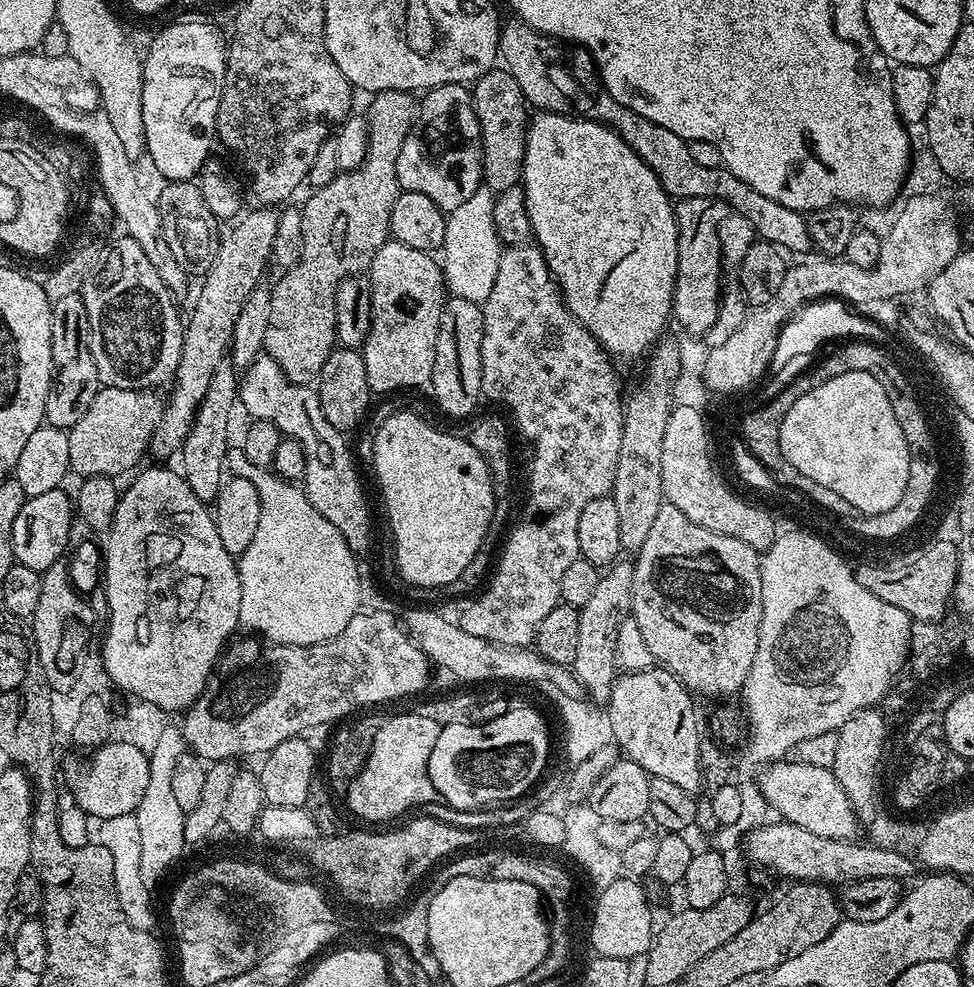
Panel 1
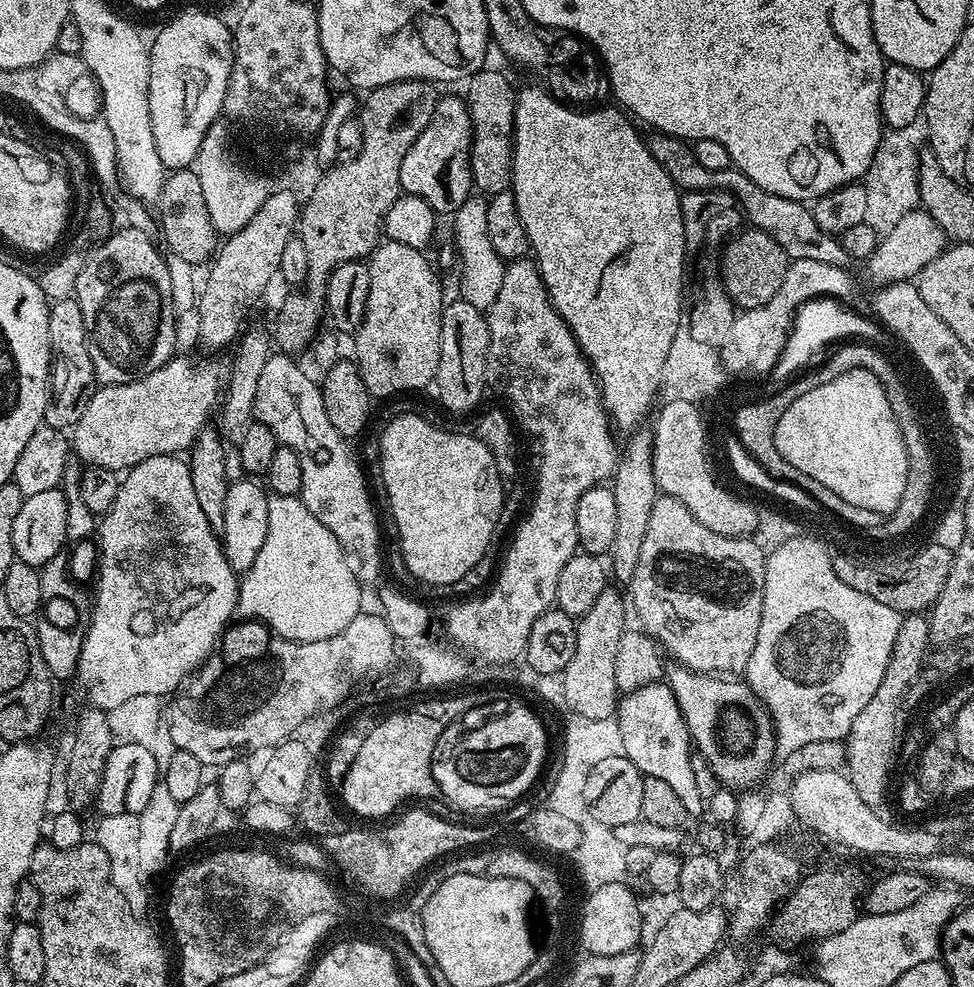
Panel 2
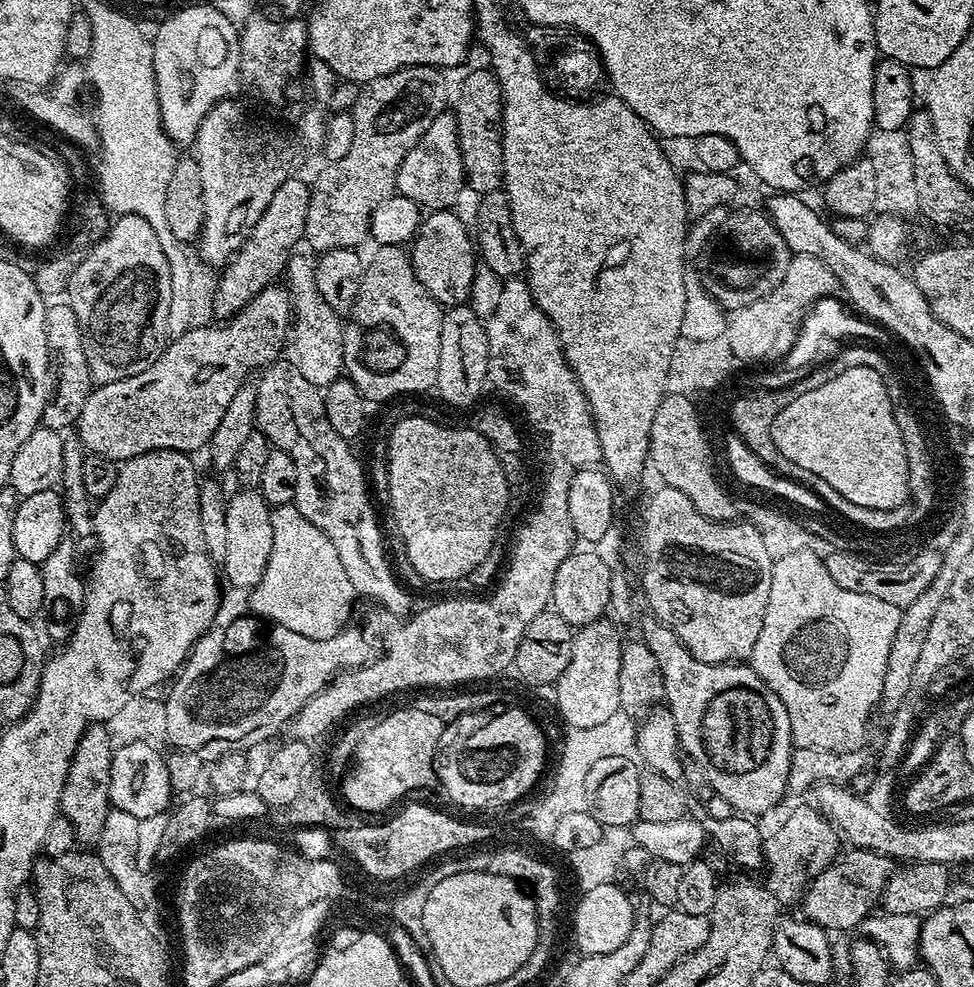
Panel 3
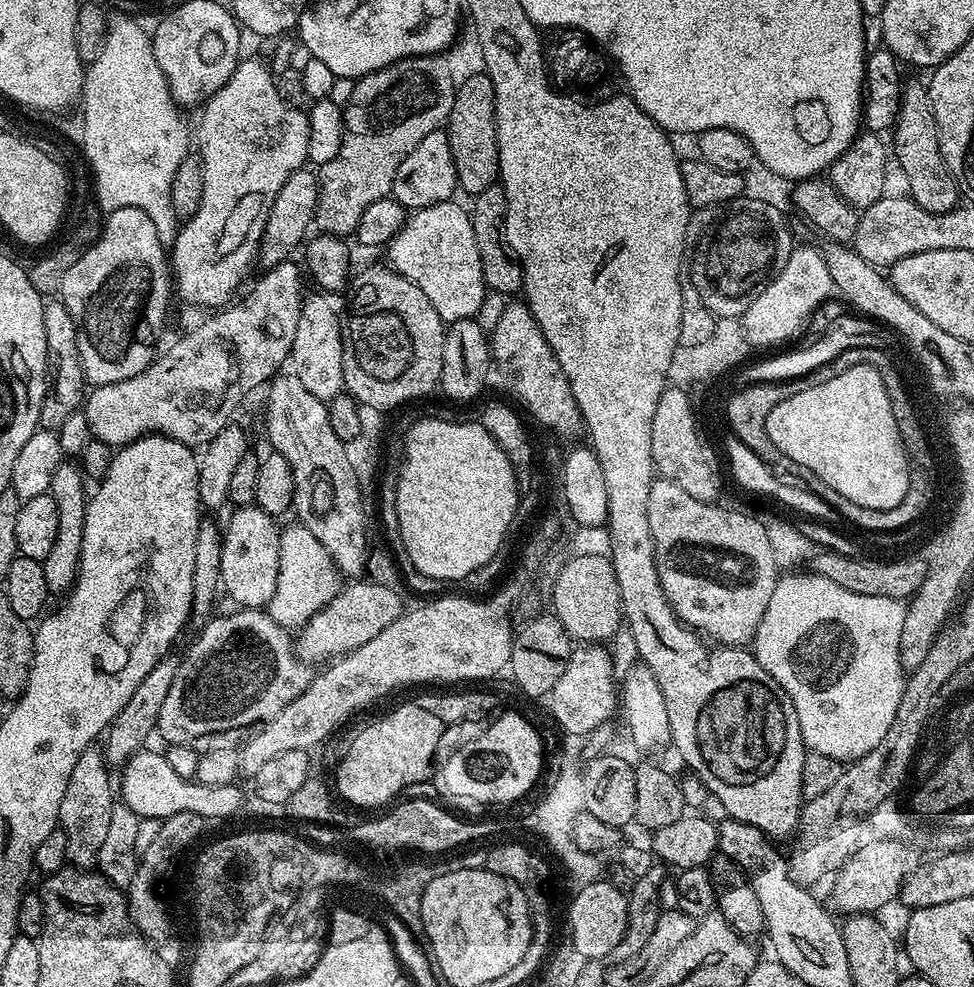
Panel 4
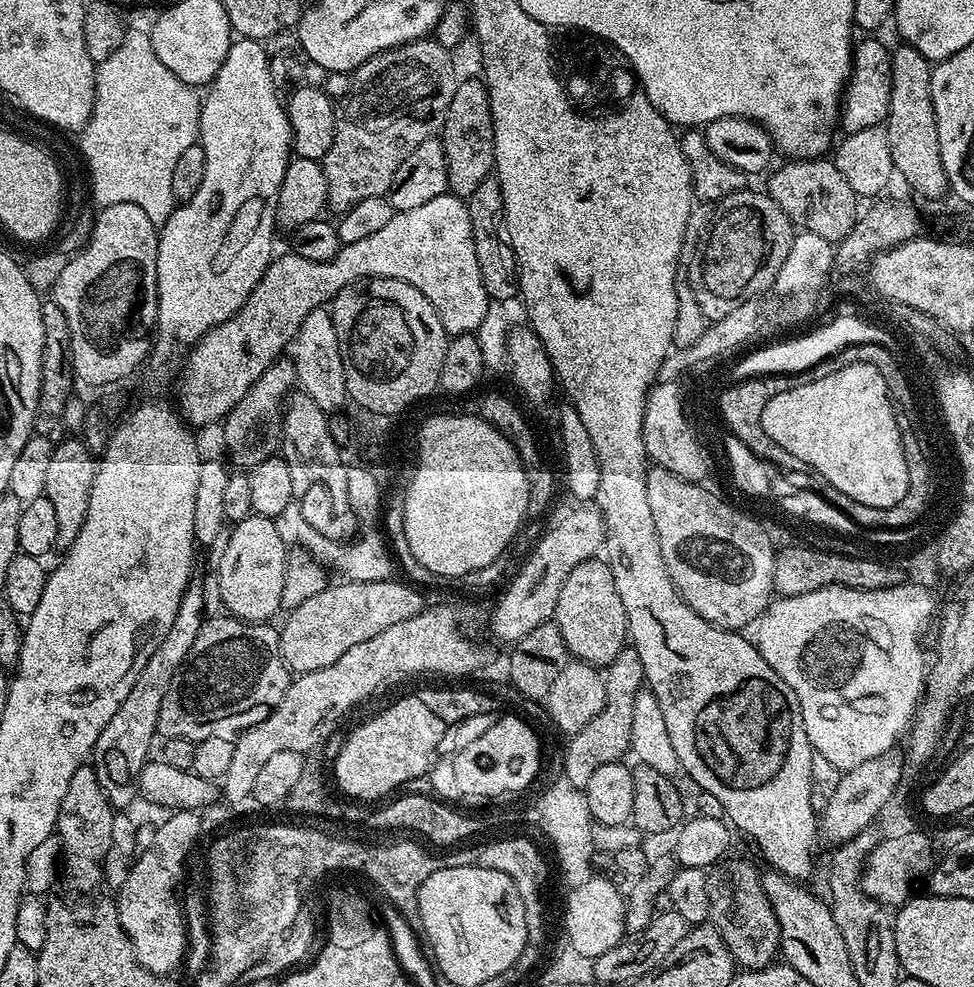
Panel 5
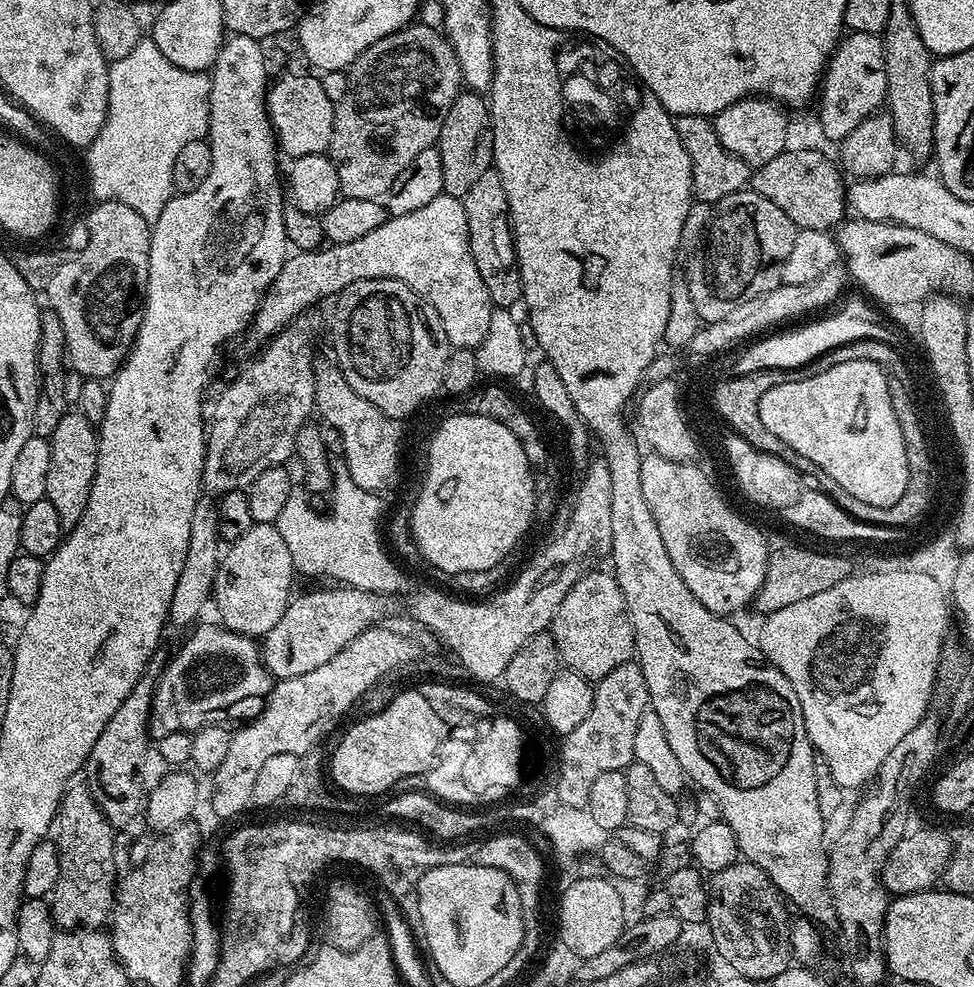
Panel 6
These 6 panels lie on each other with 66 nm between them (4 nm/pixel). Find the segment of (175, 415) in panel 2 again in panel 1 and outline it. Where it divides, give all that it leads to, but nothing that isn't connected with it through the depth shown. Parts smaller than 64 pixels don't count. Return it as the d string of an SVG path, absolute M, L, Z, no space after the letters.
M101 387L100 392L90 402L90 410L78 418L74 427L67 429L68 441L70 442L70 469L77 472L77 477L86 476L110 476L120 478L123 472L128 472L140 459L144 452L149 451L152 443L152 435L158 426L161 414L164 413L164 404L156 397L157 393L152 390L122 390L121 388Z

